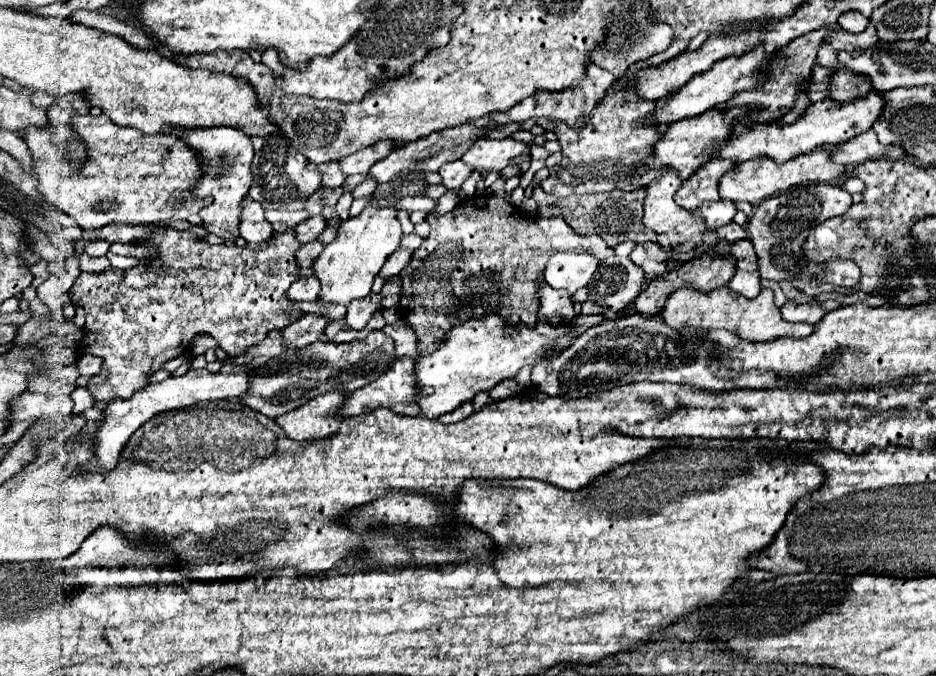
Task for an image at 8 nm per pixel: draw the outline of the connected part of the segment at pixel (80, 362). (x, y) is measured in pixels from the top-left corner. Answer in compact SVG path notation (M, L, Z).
M83 354L77 358L75 366L81 376L93 376L101 368L101 360L97 360L97 356L93 356L93 354Z

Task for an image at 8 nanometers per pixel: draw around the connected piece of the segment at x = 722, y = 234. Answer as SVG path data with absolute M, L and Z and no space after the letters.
M731 222L731 224L725 224L725 226L717 228L717 236L719 236L723 242L735 244L735 242L743 240L743 238L747 236L747 232L745 232L745 228L743 228L743 226L739 226L739 224Z

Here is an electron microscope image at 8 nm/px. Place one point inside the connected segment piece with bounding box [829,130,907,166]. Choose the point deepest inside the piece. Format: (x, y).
(865, 147)

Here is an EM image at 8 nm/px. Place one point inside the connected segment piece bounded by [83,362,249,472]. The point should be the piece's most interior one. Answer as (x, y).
(122, 417)

